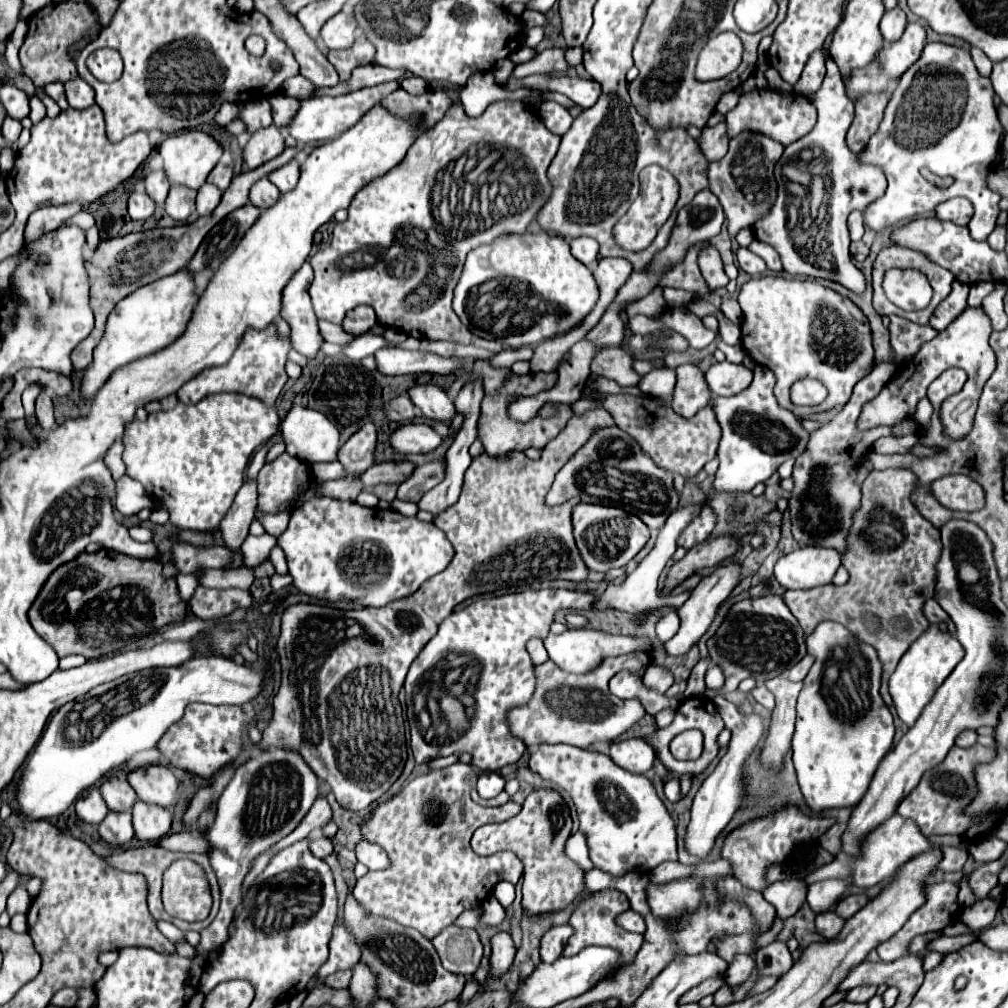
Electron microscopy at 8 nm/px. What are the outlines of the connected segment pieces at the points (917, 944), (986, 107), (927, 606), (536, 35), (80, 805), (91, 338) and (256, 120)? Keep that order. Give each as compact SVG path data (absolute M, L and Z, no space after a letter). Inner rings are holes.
M932 931L932 933L924 933L924 935L914 937L914 939L912 939L912 943L910 943L910 953L912 953L912 955L916 955L916 953L924 951L926 943L928 943L928 941L932 941L932 939L936 939L936 937L940 937L940 935L942 935L942 933Z
M928 43L922 51L922 57L900 77L898 87L894 89L888 107L884 111L884 119L874 133L874 137L868 141L868 145L858 153L860 163L868 165L880 165L886 173L886 193L872 201L868 209L864 211L864 223L874 231L884 231L900 221L910 221L918 217L928 217L934 213L934 209L952 199L952 197L966 197L974 207L974 217L970 221L970 235L976 241L986 241L988 235L996 227L996 219L1000 213L1000 195L994 193L986 177L994 169L1000 149L1000 137L1004 135L1004 129L1000 127L996 109L994 109L994 89L988 77L982 77L976 71L976 65L968 51L960 47L950 47L944 43ZM922 169L930 169L938 177L952 177L954 183L950 187L938 187L932 185L922 177Z
M928 599L928 601L924 603L924 615L926 615L926 619L928 619L930 623L942 623L942 621L948 619L946 611L938 605L936 599Z
M532 27L524 31L524 45L526 47L536 47L544 37L544 27Z
M94 787L90 791L86 791L78 801L76 801L76 815L90 825L100 825L100 821L104 821L104 817L108 815L108 807L102 799L102 793Z
M96 327L92 329L92 333L72 351L72 363L76 369L84 371L90 363L92 363L92 351L96 347Z
M260 97L256 101L248 101L242 105L240 119L246 125L248 133L256 133L258 129L270 127L272 125L272 115L270 115L270 103L266 97Z

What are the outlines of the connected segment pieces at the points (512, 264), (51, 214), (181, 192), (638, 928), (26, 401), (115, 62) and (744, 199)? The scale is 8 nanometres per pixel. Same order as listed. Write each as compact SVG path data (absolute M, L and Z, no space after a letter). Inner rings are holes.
M546 231L504 235L498 237L494 243L482 245L468 253L462 277L454 289L452 305L456 315L470 329L472 335L482 339L498 339L500 343L512 349L524 345L536 347L546 339L568 333L570 329L580 325L582 319L594 309L600 291L590 269L596 265L596 261L598 261L598 243L592 237L578 237L572 239L568 245L568 241L564 241L562 237L550 235ZM500 277L520 281L518 291L510 297L496 295L494 305L476 309L478 293L474 293L474 289L490 279ZM492 309L498 311L492 313Z
M68 203L68 205L50 205L50 207L40 207L36 209L30 217L28 217L28 225L26 225L26 241L34 241L40 235L54 231L56 227L60 227L64 221L68 221L72 215L76 215L78 211L82 211L80 203Z
M174 185L166 199L166 213L176 221L186 221L188 215L194 211L194 203L196 203L194 189Z
M632 909L620 913L620 917L616 917L616 923L626 931L636 931L636 933L644 933L644 929L646 929L644 917Z
M34 383L24 390L21 400L25 410L25 417L35 414L35 400L42 389L45 389L43 385Z
M112 48L98 49L86 60L89 71L98 80L110 83L120 79L124 66L122 57L118 57L116 51Z
M744 131L730 139L728 153L718 159L710 161L706 175L708 175L708 189L720 199L726 219L728 219L728 233L734 239L740 229L750 227L756 219L768 213L768 207L776 201L776 179L774 179L774 165L780 159L784 147L770 137L760 133Z

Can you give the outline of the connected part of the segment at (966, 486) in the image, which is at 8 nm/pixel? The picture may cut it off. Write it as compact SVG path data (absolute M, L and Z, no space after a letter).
M962 473L932 481L932 495L952 511L978 511L984 507L984 489Z

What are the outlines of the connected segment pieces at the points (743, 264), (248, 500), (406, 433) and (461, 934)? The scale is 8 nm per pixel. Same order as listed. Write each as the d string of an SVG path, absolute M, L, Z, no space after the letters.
M744 247L738 249L736 259L738 259L740 269L746 271L746 273L750 273L752 277L758 277L758 275L764 275L764 273L766 273L766 263L764 263L764 259L758 257L758 255L754 255L754 253L750 253L750 251L744 249Z
M246 479L242 489L238 491L230 511L226 513L226 517L220 523L222 529L222 537L228 549L238 551L244 537L248 535L248 527L254 519L254 511L258 507L258 481Z
M406 423L400 429L394 431L394 435L390 437L392 447L396 447L400 453L430 453L436 447L440 447L444 441L442 435L438 435L434 431L432 425L428 423Z
M450 925L432 939L444 969L470 977L482 959L482 943L476 929L460 929Z

